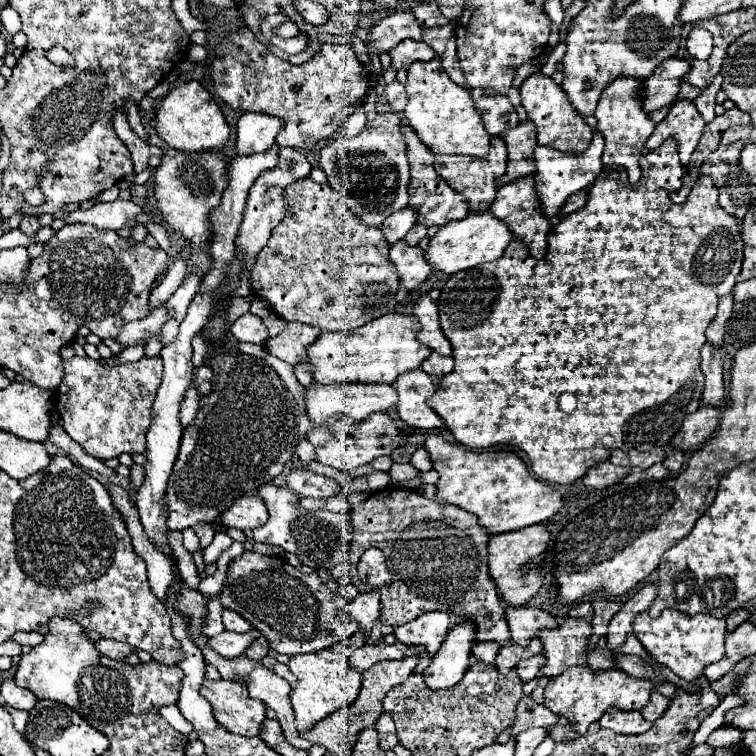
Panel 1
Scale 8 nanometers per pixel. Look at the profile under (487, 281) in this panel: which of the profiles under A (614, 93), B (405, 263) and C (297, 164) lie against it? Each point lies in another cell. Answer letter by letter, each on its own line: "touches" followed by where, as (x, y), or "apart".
A: touches (627, 174)
B: apart
C: apart

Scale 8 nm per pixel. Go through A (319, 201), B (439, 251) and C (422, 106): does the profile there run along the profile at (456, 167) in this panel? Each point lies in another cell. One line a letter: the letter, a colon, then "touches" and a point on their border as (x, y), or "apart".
A: apart
B: touches (478, 211)
C: touches (469, 155)

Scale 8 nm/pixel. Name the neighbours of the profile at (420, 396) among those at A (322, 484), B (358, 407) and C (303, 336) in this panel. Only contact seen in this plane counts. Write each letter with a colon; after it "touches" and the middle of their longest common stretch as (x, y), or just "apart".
A: apart
B: touches (397, 395)
C: apart

